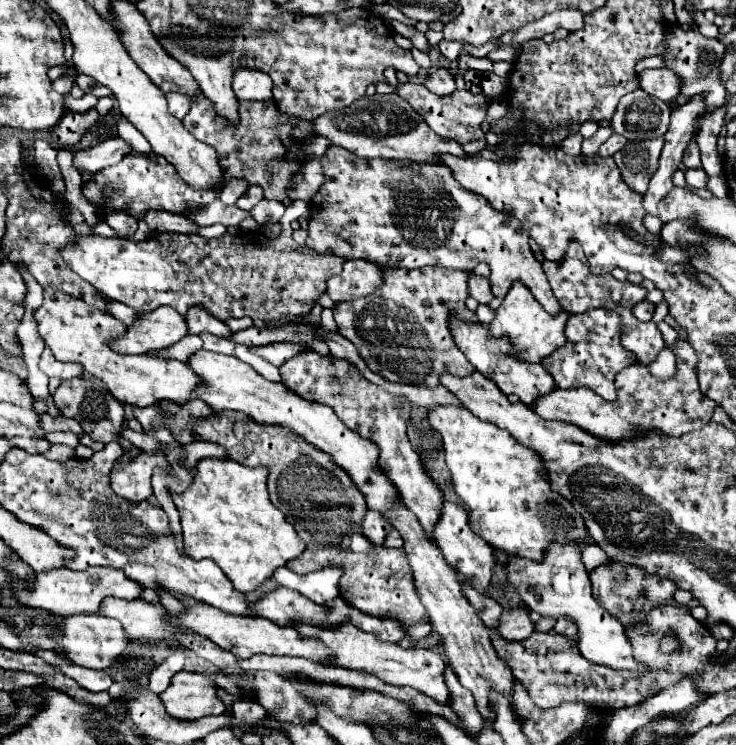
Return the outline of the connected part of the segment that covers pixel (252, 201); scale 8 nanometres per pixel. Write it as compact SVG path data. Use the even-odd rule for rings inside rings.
M249 186L249 190L235 202L241 210L251 210L263 198L263 190L259 186Z

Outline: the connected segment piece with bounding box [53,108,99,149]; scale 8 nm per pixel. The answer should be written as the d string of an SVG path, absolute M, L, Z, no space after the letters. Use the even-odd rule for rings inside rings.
M91 108L85 114L71 112L71 114L63 116L53 130L55 138L59 138L57 140L58 149L71 149L75 142L85 134L85 130L89 130L91 126L97 124L97 120L99 120L99 114L95 108Z

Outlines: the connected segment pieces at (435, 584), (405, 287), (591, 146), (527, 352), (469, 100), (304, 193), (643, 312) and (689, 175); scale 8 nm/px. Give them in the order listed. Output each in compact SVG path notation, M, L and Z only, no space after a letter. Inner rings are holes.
M399 504L393 506L389 512L385 512L385 516L399 530L399 534L405 542L403 550L411 562L413 578L415 578L421 602L427 608L433 630L443 636L447 664L455 670L459 682L473 692L483 720L485 722L493 720L493 712L489 710L489 702L487 702L489 700L487 688L499 690L511 702L509 690L511 690L513 674L511 674L509 666L505 662L501 662L501 658L495 654L491 640L489 640L489 634L485 630L485 624L481 622L481 618L477 618L477 612L473 610L473 606L469 604L469 600L461 592L461 584L457 582L455 570L451 570L447 566L447 562L441 558L441 550L437 548L437 544L425 536L425 530L421 530L417 516Z
M379 266L383 284L369 296L351 302L339 302L333 308L339 332L357 342L355 348L367 366L385 380L415 386L439 386L441 374L467 376L475 372L465 364L465 354L455 346L447 320L451 312L475 322L475 312L467 310L469 272L447 270L441 266L423 266L415 270Z
M601 126L591 138L583 140L583 154L585 154L585 156L597 154L599 148L601 148L601 144L603 144L612 134L614 134L614 131L610 126Z
M515 282L509 290L509 294L503 298L503 304L497 308L495 320L489 324L489 330L493 336L503 336L503 332L513 340L517 348L517 356L527 362L539 362L541 358L549 356L553 350L561 348L565 342L565 324L569 320L569 314L561 310L561 314L545 314L541 310L541 304L521 286L521 282Z
M413 82L399 84L395 92L401 98L405 98L415 112L421 114L421 118L429 124L429 128L435 134L457 140L467 154L477 154L481 148L485 148L485 136L481 132L481 124L487 114L489 98L485 98L483 94L471 94L469 90L455 90L451 96L435 96L425 86L413 84Z
M313 158L313 162L309 160L307 166L303 168L303 174L299 174L299 180L293 180L295 186L291 186L291 200L305 200L309 202L317 190L323 186L325 178L323 178L323 166L321 166L321 158Z
M639 302L635 308L633 308L633 314L639 318L639 320L643 320L643 322L649 322L651 320L651 316L653 316L653 312L655 312L655 306L651 304L651 302Z
M701 168L699 170L687 170L685 178L695 188L705 188L707 186L707 176L705 176L705 170L701 170Z

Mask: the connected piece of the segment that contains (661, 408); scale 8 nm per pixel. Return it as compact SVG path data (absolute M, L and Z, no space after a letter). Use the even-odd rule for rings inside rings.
M677 338L675 344L667 344L667 346L677 354L677 374L673 378L667 378L665 382L653 378L647 366L635 362L617 374L615 402L603 400L601 396L593 394L593 390L589 388L571 388L571 390L557 388L545 396L539 396L531 408L535 410L535 414L539 414L545 420L569 422L611 442L633 436L637 428L639 430L653 428L665 436L681 436L691 430L701 430L711 420L715 402L711 398L705 398L705 394L701 394L699 390L697 354L691 342L683 338Z

